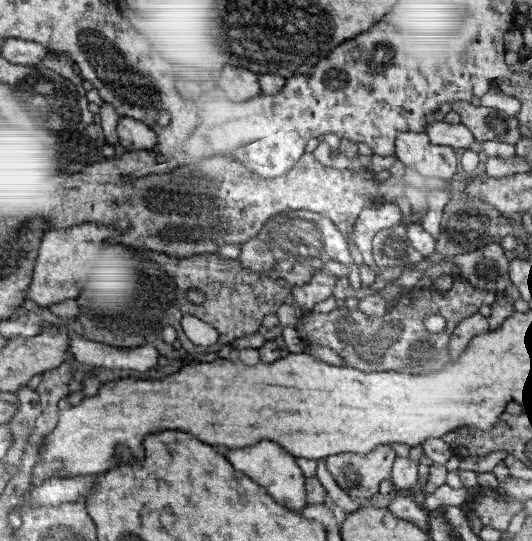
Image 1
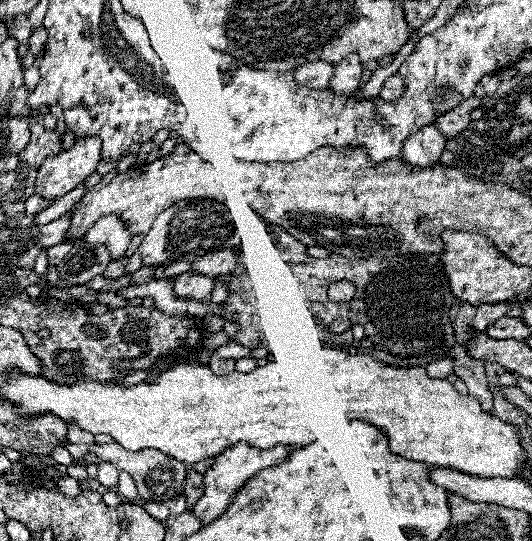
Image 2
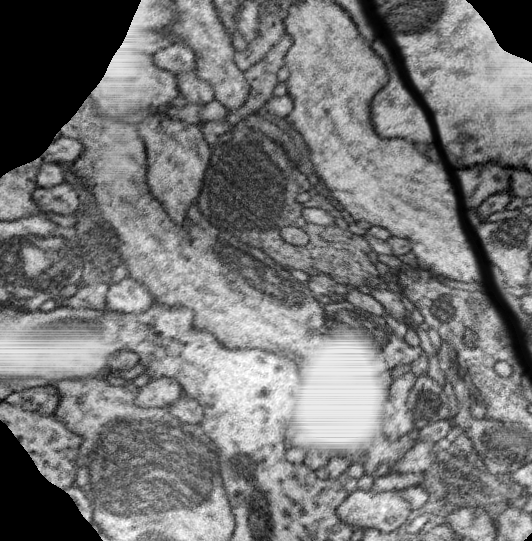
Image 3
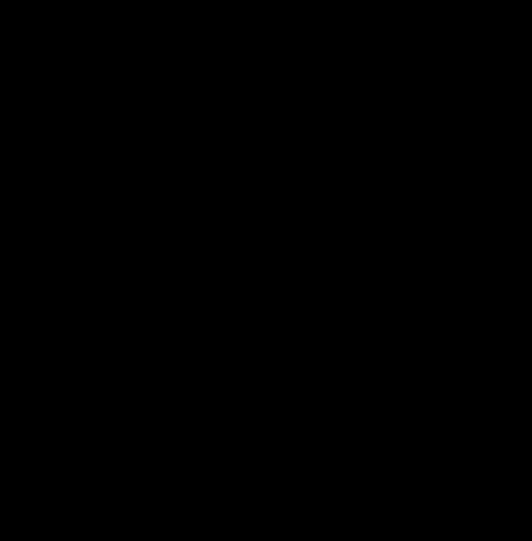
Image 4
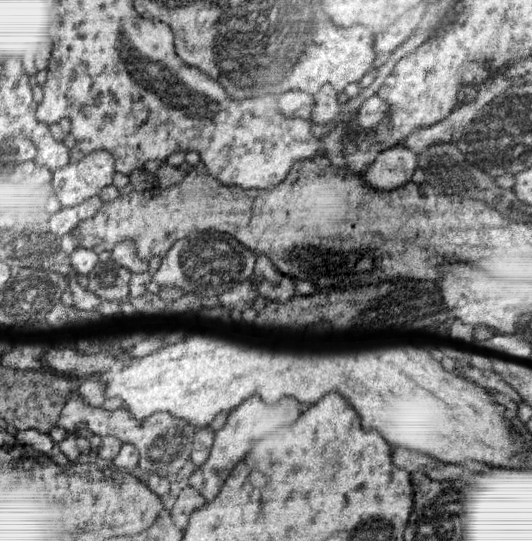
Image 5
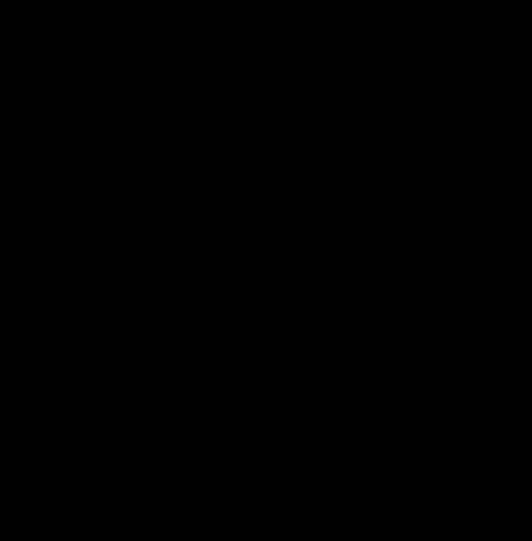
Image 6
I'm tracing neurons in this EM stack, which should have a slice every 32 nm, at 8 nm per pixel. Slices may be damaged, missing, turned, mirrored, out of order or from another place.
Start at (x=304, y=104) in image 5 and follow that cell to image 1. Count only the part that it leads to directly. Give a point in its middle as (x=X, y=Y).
(x=269, y=84)

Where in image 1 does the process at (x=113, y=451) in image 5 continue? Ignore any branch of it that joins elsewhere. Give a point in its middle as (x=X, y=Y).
(x=404, y=474)

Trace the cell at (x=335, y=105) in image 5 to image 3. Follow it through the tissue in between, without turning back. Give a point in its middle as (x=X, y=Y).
(x=158, y=392)

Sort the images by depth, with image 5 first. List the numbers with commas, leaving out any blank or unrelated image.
5, 2, 3, 1

